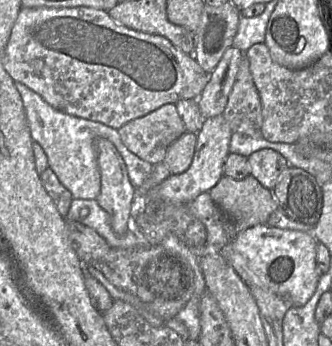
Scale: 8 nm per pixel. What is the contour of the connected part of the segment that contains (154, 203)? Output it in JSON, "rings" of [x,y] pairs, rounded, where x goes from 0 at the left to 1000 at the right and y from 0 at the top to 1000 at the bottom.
{"rings":[[[672,332],[617,341],[593,384],[593,413],[572,483],[551,500],[521,506],[461,543],[422,592],[440,639],[458,639],[467,656],[500,662],[566,711],[605,714],[620,702],[623,665],[614,647],[575,621],[560,590],[608,558],[627,558],[672,512],[675,468],[693,442],[699,376]]]}

